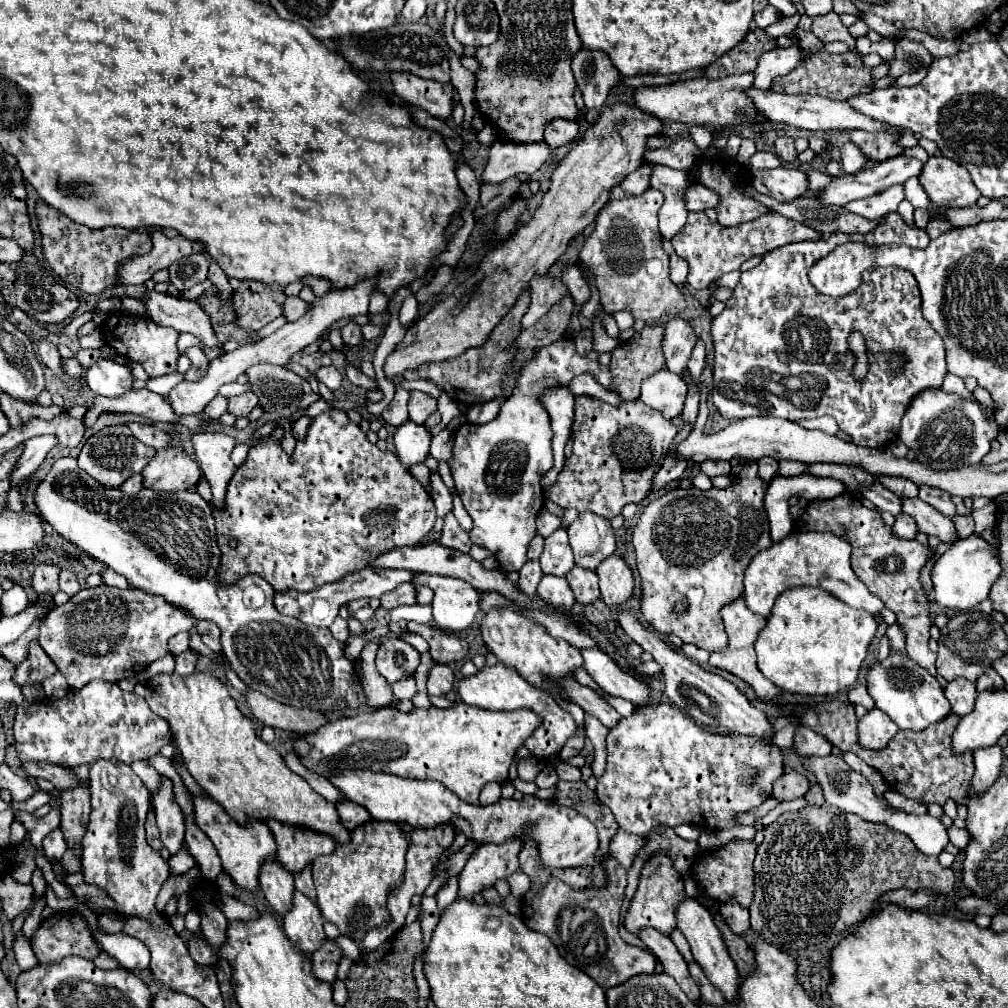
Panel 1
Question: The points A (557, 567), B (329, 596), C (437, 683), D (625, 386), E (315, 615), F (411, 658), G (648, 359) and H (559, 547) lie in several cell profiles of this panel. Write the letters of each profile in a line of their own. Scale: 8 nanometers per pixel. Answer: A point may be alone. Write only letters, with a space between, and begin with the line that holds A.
A H
B E
C
D G
F

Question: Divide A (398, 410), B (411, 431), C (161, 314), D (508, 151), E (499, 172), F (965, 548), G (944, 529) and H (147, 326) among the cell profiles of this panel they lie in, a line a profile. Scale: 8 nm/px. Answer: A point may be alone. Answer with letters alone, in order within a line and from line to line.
A
B
C
D E
F
G
H

